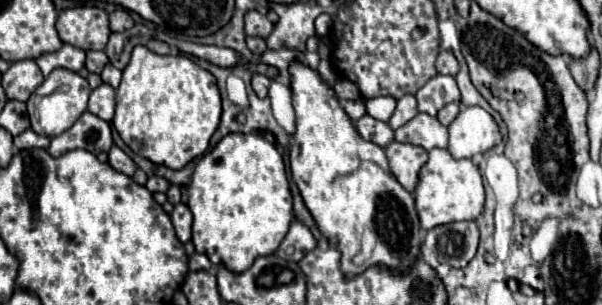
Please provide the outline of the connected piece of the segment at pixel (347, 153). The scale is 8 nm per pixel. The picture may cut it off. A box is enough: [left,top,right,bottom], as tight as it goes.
[288,61,420,277]

